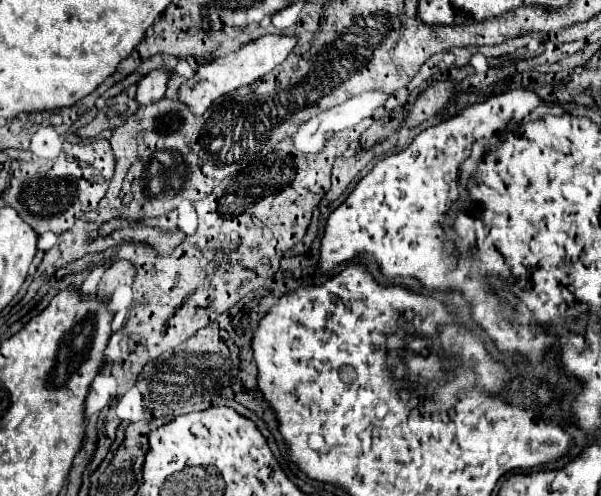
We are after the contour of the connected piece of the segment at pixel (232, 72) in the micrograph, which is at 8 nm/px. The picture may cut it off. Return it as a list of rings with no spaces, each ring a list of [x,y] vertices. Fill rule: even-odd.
[[[260,36],[256,40],[250,40],[234,52],[228,52],[224,56],[218,56],[218,58],[212,58],[210,62],[200,64],[196,74],[182,84],[178,96],[182,102],[186,102],[192,108],[194,114],[204,114],[210,108],[210,104],[216,102],[220,96],[256,82],[260,76],[268,74],[278,64],[282,64],[292,52],[292,48],[296,46],[296,42],[298,38],[294,36]]]

